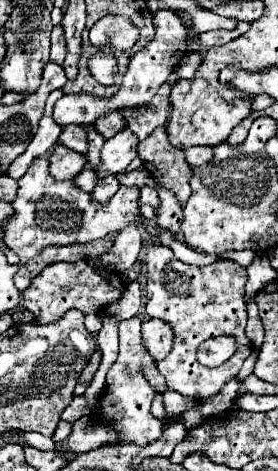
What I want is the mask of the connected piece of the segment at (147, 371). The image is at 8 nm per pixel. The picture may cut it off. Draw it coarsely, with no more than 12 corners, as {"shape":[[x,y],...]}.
{"shape":[[156,365],[142,368],[151,386],[159,393],[167,390]]}

